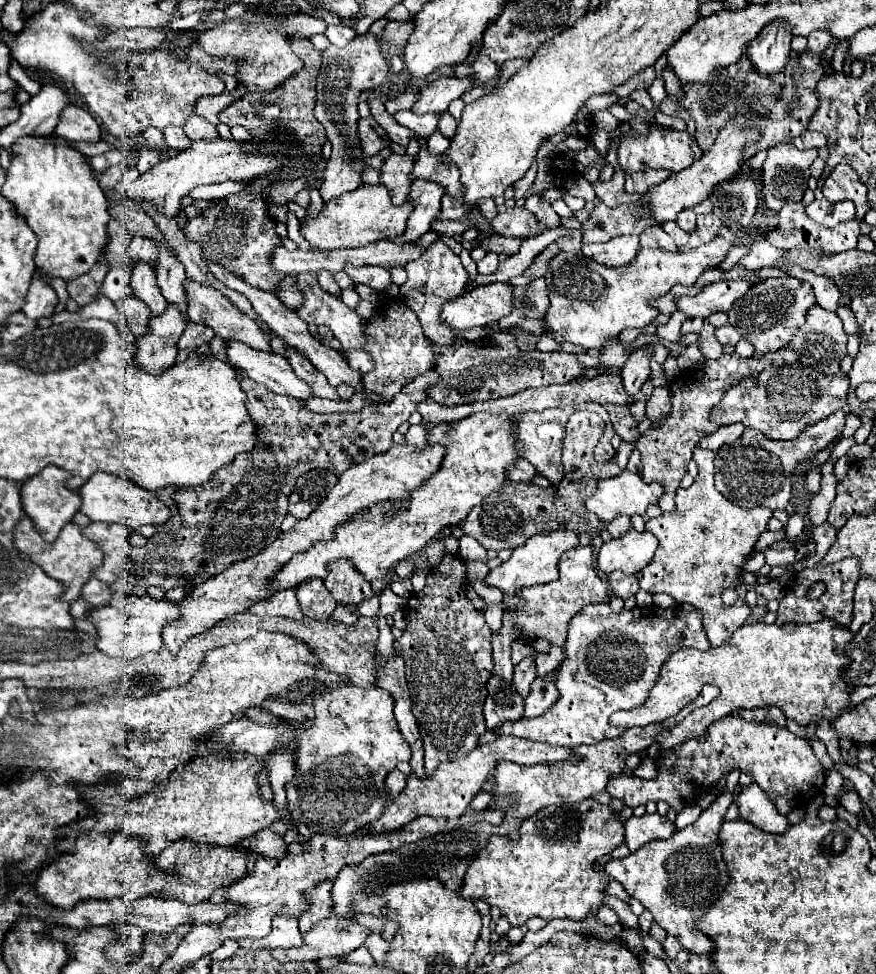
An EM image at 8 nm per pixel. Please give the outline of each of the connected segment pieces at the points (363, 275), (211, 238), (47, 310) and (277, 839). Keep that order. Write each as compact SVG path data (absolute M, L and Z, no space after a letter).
M346 266L344 272L352 278L352 282L366 284L366 286L374 288L376 292L384 292L392 284L390 272L388 270L382 270L378 266L360 266L360 268Z
M240 192L218 200L210 208L204 208L200 216L188 220L184 234L200 244L208 260L226 266L230 272L242 276L252 286L274 292L286 276L270 266L272 250L282 244L274 228L276 222L266 214L266 200L262 196L248 198L248 192Z
M38 276L32 280L30 290L26 294L26 302L24 302L24 312L28 318L38 320L44 316L52 316L54 310L58 306L58 296L52 290L50 284L46 284L44 280L40 280Z
M270 828L258 830L250 838L242 838L242 842L236 842L234 846L248 848L260 856L270 856L270 858L282 858L286 854L286 844L284 844L282 836L278 836Z

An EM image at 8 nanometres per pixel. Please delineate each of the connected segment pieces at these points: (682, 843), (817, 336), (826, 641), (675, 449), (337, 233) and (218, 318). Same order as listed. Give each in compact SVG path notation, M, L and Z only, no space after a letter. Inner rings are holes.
M724 792L712 802L708 810L702 812L702 816L682 828L674 830L674 834L666 840L654 840L642 846L638 852L608 860L602 870L624 886L624 890L642 902L646 910L652 912L654 920L670 934L674 936L686 950L694 954L710 954L712 942L696 928L694 918L704 914L712 902L716 902L728 884L726 864L722 860L722 848L718 844L718 830L724 822L724 814L728 806L732 804L734 796Z
M818 304L810 306L806 312L804 326L798 328L798 334L788 342L788 346L798 354L798 362L828 362L840 368L842 358L846 356L848 336L842 328L842 320L836 312L826 312Z
M822 620L818 624L786 624L786 626L776 626L776 624L764 624L764 622L754 622L754 624L744 624L740 630L736 630L730 636L730 642L726 646L710 648L706 652L692 650L692 648L682 648L678 652L672 652L668 656L668 662L664 662L660 676L650 690L648 700L642 706L636 706L626 712L616 712L610 718L612 726L618 728L632 728L632 726L646 726L650 722L660 722L668 716L674 716L680 712L682 706L694 702L702 690L704 684L714 684L720 688L720 696L712 700L708 706L700 708L698 712L692 712L682 720L682 724L676 724L674 728L664 730L658 734L658 744L662 750L674 750L676 744L682 744L686 740L696 740L700 738L706 728L724 716L730 716L736 710L742 708L766 708L766 706L778 706L786 718L794 720L800 726L808 724L818 724L824 718L836 720L840 712L850 710L850 686L842 680L840 672L842 666L848 664L848 656L844 652L846 644L850 642L852 632L848 628L836 626L832 620Z
M722 354L722 358L718 358L718 360L706 360L700 370L684 372L674 380L674 384L670 386L672 414L668 416L668 420L662 426L648 428L636 442L636 448L640 450L642 462L644 462L642 478L646 482L658 482L664 488L664 494L658 501L662 512L671 512L675 509L676 491L680 486L680 480L688 472L688 462L692 460L694 446L706 434L712 434L718 428L718 426L714 426L714 422L710 422L712 408L724 398L726 390L730 390L744 378L756 376L767 366L766 356L746 360L746 358L740 358L738 354Z
M364 186L354 192L346 192L332 198L314 216L306 216L300 226L300 234L318 250L338 250L338 248L358 248L378 242L382 238L394 238L404 232L406 220L412 214L410 204L394 206L386 186Z
M184 280L184 290L186 290L186 296L188 296L188 318L196 324L204 324L204 326L210 326L216 336L220 338L226 338L226 340L238 340L238 342L244 342L256 350L270 350L270 344L264 336L264 332L256 326L256 322L252 318L248 318L246 314L242 314L232 302L230 298L226 298L220 290L212 288L212 286L206 286L206 284L198 284L194 280Z

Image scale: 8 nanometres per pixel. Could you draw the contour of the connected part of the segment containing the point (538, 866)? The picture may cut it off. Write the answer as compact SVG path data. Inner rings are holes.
M586 798L580 804L570 804L570 806L548 806L522 822L520 840L516 844L502 836L492 836L490 842L468 866L464 884L458 890L458 894L466 900L478 898L490 906L498 906L512 926L522 926L532 916L544 920L554 920L554 918L584 920L584 916L592 908L602 906L604 888L610 882L606 880L606 874L594 870L594 862L604 854L610 854L620 844L624 844L622 820L616 818L616 814L608 806L596 802L594 798Z

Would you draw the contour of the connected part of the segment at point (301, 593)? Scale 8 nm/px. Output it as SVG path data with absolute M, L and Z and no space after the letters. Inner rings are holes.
M322 580L304 582L298 588L296 598L298 598L302 614L306 618L312 618L312 620L326 620L326 618L330 618L330 614L336 608L336 602L330 596L330 592L326 590Z

